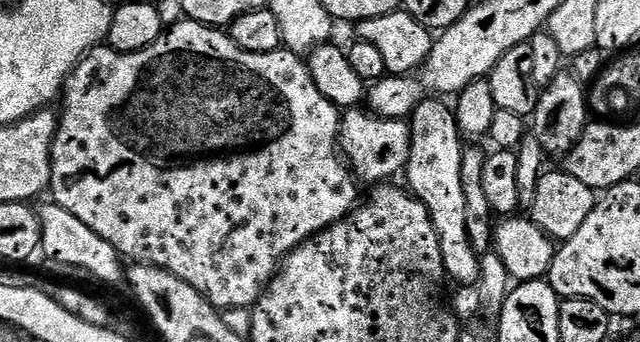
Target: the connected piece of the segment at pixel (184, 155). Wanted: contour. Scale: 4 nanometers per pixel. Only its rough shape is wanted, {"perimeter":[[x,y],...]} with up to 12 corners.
{"perimeter":[[182,19],[65,80],[55,204],[219,311],[349,216],[342,110]]}

